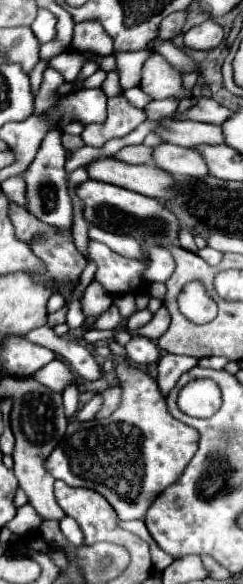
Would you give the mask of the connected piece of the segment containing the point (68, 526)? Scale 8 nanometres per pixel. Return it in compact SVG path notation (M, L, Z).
M66 516L64 522L60 522L60 530L62 530L62 534L68 538L68 542L70 542L72 546L80 546L80 544L84 544L82 530L80 530L80 526L78 526L78 522L76 522L74 518Z

